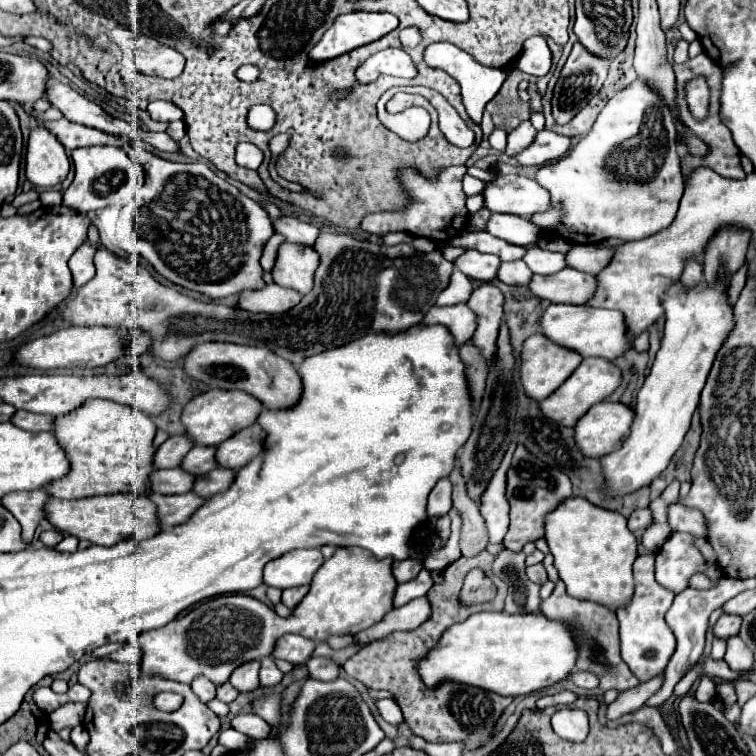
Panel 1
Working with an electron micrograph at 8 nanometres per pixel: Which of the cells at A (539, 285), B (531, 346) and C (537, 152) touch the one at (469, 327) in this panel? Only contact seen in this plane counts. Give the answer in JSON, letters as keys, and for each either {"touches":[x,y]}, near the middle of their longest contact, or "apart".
{"A":"apart","B":"apart","C":"apart"}

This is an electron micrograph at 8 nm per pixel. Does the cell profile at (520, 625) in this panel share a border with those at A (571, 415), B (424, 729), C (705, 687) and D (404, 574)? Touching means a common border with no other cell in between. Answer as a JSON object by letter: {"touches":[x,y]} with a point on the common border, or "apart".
{"A":"apart","B":{"touches":[450,680]},"C":"apart","D":"apart"}

